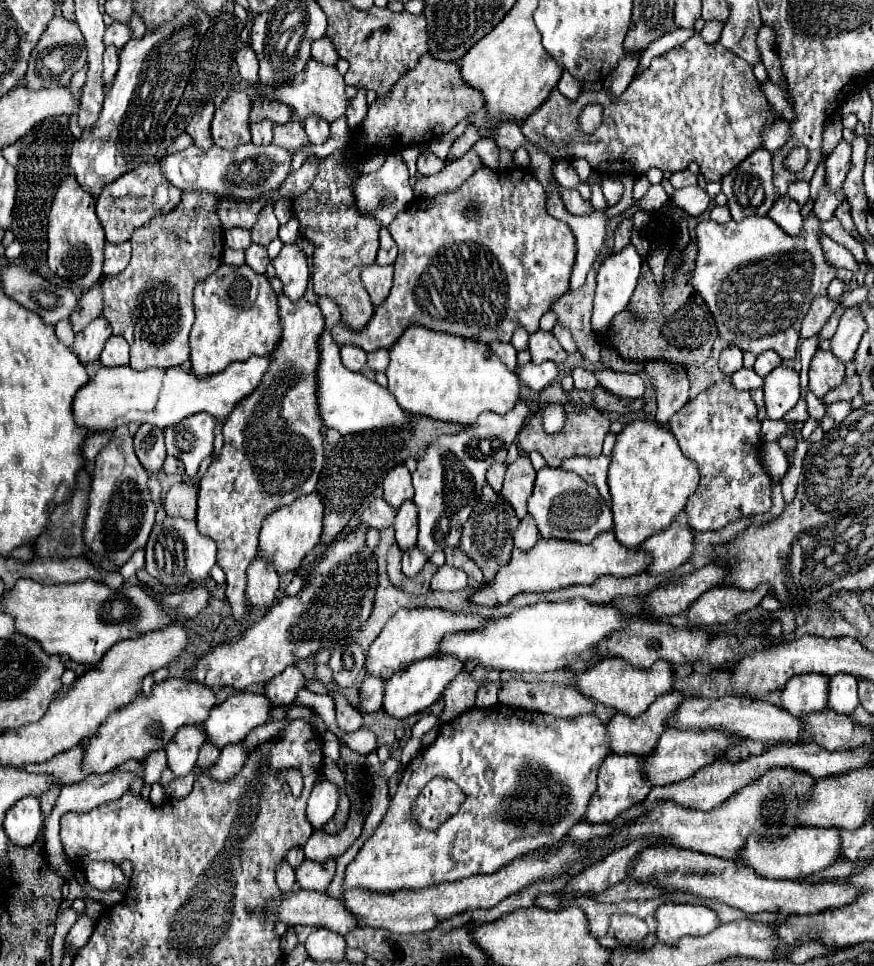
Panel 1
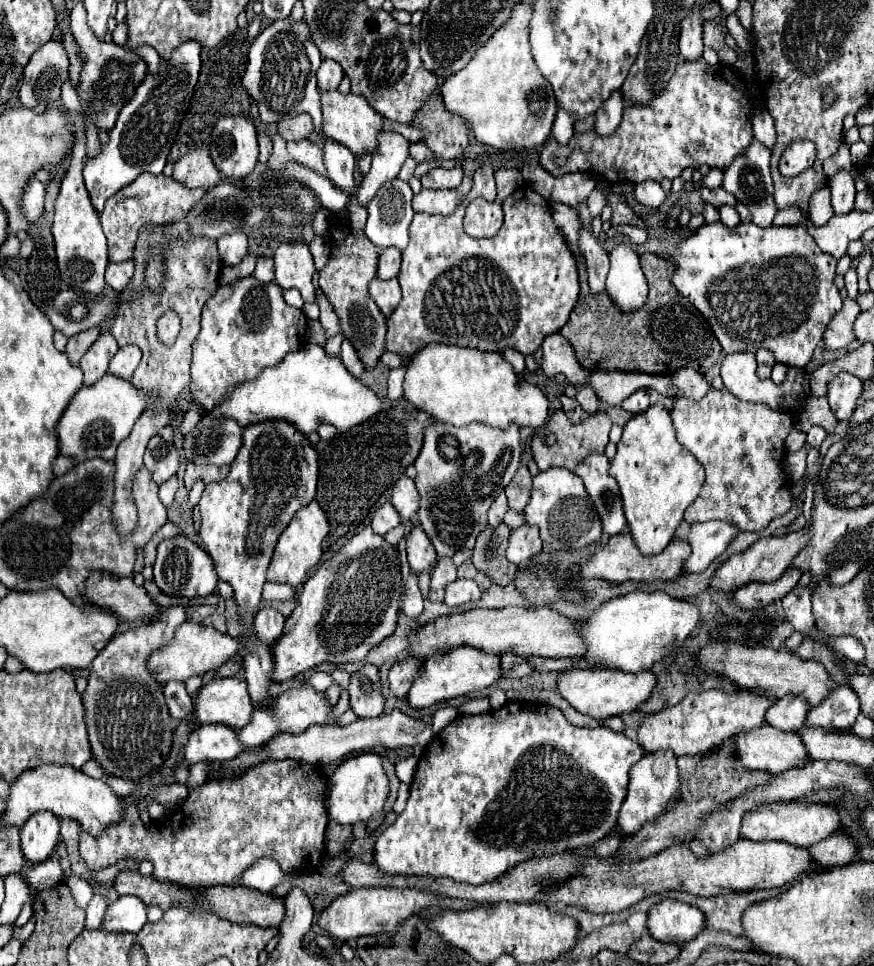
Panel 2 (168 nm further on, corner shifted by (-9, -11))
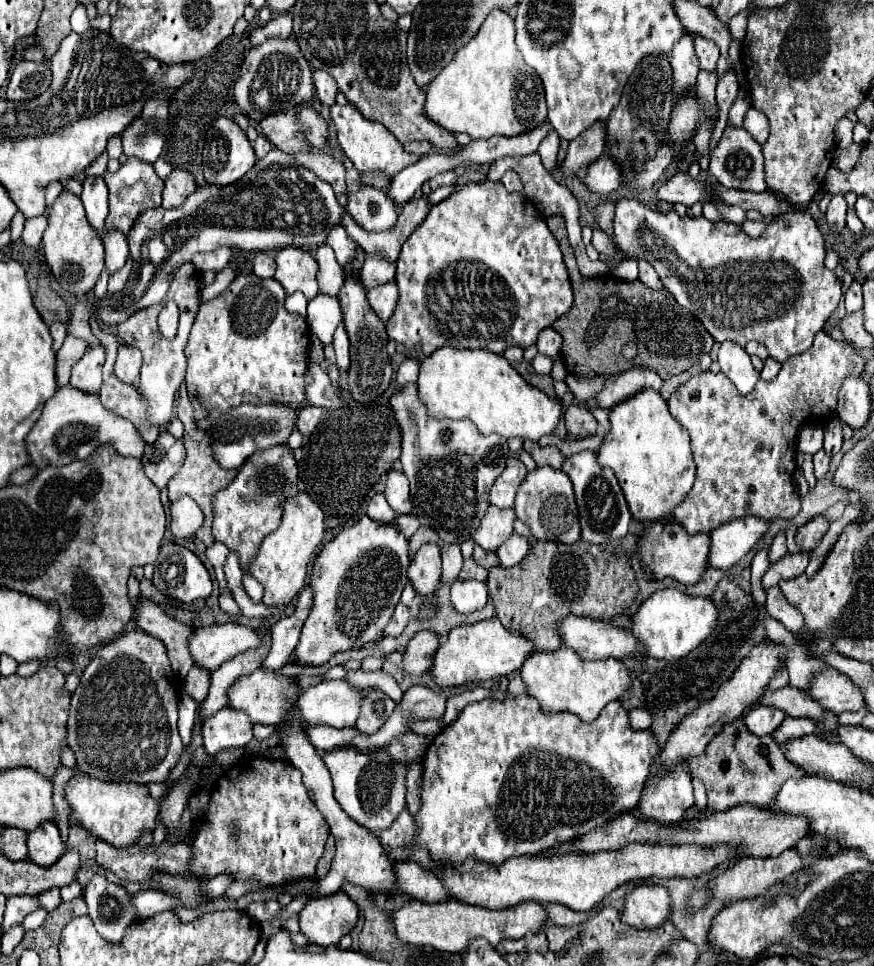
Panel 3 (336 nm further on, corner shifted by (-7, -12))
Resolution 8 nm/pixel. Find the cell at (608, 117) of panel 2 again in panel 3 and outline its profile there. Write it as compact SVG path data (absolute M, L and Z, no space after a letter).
M592 124L582 136L570 142L568 156L562 164L562 172L574 176L574 172L584 166L594 162L598 156L606 152L606 124Z

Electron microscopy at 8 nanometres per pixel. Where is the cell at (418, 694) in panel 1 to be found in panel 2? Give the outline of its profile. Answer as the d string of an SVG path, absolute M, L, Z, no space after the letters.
M462 645L462 647L454 647L450 651L444 651L444 653L436 653L434 657L426 659L424 667L418 671L418 675L414 679L408 699L410 699L412 707L418 707L418 709L430 707L438 701L454 699L454 697L460 697L460 695L466 695L472 691L482 691L500 679L502 679L500 655Z

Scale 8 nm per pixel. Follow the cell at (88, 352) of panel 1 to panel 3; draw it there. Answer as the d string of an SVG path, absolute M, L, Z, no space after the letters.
M100 344L88 348L86 354L74 364L70 384L82 392L100 392L104 360L106 360L106 350Z

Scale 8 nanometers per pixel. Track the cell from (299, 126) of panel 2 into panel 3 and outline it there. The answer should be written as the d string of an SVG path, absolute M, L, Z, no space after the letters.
M302 106L298 112L298 124L302 124L302 134L310 142L312 148L324 148L326 146L326 136L328 136L328 122L312 108Z

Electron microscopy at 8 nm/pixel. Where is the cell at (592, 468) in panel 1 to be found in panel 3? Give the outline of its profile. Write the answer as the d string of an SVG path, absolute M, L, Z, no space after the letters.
M582 450L578 454L572 454L564 460L562 472L566 472L574 484L576 504L580 512L580 524L582 524L582 540L590 544L606 544L610 540L622 538L628 532L630 526L630 510L624 500L622 488L610 468L602 468L596 460L596 452Z

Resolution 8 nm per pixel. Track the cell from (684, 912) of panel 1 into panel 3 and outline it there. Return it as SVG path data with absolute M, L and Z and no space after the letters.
M642 884L624 900L622 920L634 928L660 928L672 912L672 900L664 886Z

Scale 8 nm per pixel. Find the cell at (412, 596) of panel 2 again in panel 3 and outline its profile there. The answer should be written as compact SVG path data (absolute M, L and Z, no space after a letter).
M398 604L396 610L394 610L394 614L392 614L392 620L388 622L388 626L384 630L384 634L386 636L398 636L406 628L406 624L410 622L410 616L412 616L410 608L404 606L404 604Z

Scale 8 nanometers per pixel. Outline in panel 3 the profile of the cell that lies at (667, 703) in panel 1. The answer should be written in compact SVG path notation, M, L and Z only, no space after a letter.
M784 686L774 692L766 688L766 692L758 698L758 704L770 704L774 708L780 708L788 716L806 716L818 720L828 734L834 734L838 728L838 716L834 712L820 708L820 704L806 696L800 688Z

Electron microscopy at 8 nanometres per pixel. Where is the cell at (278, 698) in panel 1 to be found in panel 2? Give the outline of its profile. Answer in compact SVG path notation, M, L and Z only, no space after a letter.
M314 673L306 683L312 685L316 691L326 691L332 685L332 675L330 673Z

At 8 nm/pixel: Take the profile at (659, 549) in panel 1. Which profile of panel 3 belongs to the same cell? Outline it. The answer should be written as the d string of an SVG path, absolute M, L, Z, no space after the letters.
M748 516L742 520L730 520L722 528L710 532L710 568L730 568L734 566L768 530L768 522Z

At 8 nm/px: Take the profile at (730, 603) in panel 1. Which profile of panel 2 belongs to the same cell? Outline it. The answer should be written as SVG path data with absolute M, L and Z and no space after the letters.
M792 567L784 575L770 583L748 583L734 593L734 603L744 609L760 609L770 605L776 599L782 599L802 577L802 571Z

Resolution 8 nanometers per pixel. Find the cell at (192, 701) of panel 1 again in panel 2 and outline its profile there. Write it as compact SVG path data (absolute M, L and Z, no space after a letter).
M212 679L194 697L192 715L198 725L226 723L242 729L252 717L252 701L244 679Z

